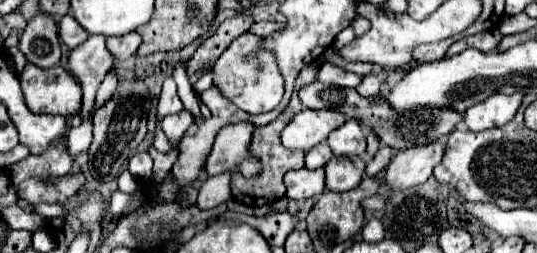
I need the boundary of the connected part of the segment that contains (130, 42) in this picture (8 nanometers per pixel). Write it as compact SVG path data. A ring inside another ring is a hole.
M128 32L126 36L110 36L106 40L106 46L108 50L114 54L116 60L128 60L130 56L136 54L138 46L140 46L140 34L138 32Z

